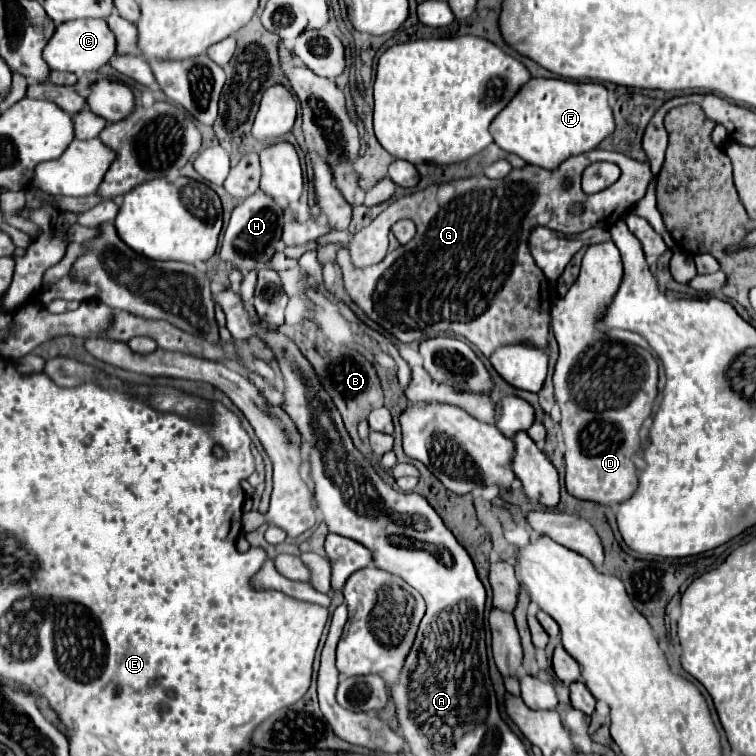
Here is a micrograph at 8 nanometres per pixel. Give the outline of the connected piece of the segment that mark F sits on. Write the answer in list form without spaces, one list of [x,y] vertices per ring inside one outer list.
[[[530,78],[492,120],[490,134],[502,150],[524,158],[528,164],[556,170],[566,158],[596,148],[606,134],[612,134],[612,126],[608,90],[602,84]]]

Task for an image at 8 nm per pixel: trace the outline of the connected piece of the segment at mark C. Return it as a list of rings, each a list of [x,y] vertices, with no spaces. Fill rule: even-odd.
[[[84,18],[84,20],[70,20],[56,28],[52,40],[44,48],[44,60],[52,70],[60,72],[94,72],[108,64],[112,54],[116,52],[116,36],[110,30],[108,22],[102,18]]]

